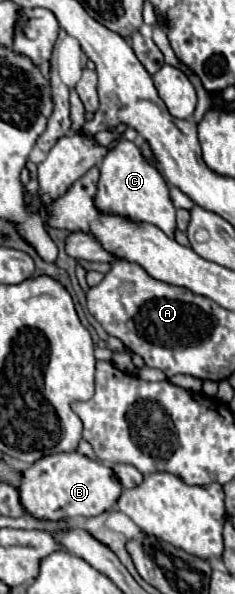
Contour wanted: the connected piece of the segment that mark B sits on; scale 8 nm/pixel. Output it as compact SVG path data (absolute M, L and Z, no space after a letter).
M78 451L62 453L62 455L46 455L46 459L38 459L32 463L22 477L20 499L26 511L30 511L38 519L60 521L62 517L94 517L108 509L112 509L122 493L122 485L114 471L86 455L78 455Z

